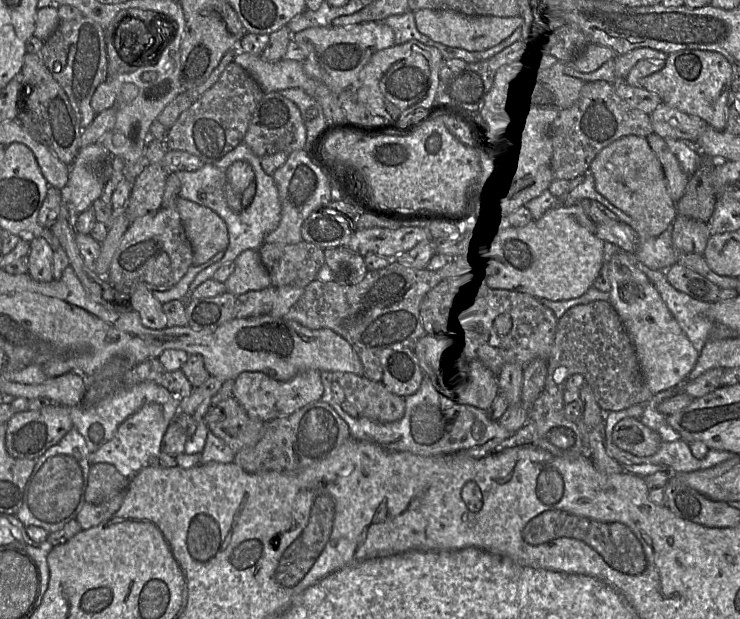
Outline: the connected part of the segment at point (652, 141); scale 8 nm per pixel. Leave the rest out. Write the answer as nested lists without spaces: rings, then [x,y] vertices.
[[[652,133],[646,139],[661,163],[667,181],[668,193],[676,204],[684,194],[689,176],[682,170],[677,158],[669,150],[663,138]]]

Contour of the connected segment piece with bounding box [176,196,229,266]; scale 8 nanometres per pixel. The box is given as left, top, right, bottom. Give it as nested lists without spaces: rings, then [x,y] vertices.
[[[177,197],[179,212],[186,236],[192,246],[192,266],[202,265],[229,244],[224,220],[213,210],[182,197]]]

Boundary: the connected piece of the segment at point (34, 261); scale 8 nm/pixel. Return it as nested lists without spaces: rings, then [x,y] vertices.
[[[43,235],[30,238],[30,250],[27,255],[29,262],[28,274],[36,281],[50,282],[53,278],[54,250]]]

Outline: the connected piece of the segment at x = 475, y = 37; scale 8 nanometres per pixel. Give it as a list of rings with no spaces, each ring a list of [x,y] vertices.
[[[420,9],[415,12],[417,30],[435,42],[467,51],[484,51],[510,37],[521,25],[516,17],[470,16],[451,10]]]

